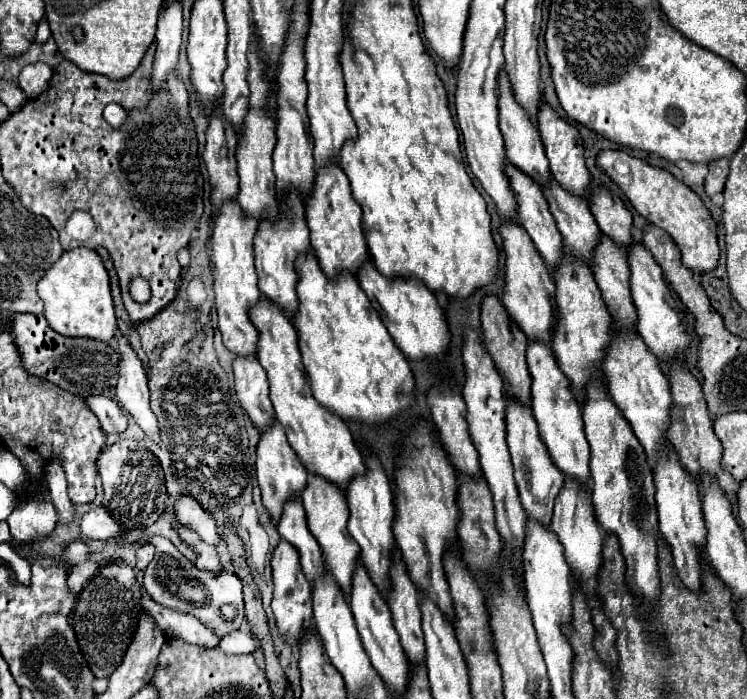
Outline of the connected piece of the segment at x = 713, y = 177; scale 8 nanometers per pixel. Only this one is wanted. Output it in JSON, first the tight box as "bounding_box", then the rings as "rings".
{"bounding_box":[704,158,728,196],"rings":[[[722,158],[722,160],[714,160],[708,164],[708,178],[704,182],[704,188],[706,188],[706,194],[708,196],[714,196],[718,192],[724,190],[724,184],[726,184],[726,176],[728,176],[728,160]]]}

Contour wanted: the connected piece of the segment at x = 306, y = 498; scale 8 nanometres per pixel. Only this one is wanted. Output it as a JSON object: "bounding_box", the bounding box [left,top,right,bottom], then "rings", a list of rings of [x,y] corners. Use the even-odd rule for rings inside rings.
{"bounding_box":[300,474,360,596],"rings":[[[308,474],[308,482],[300,494],[300,500],[302,500],[304,510],[306,510],[308,528],[324,552],[324,562],[332,570],[336,582],[342,586],[344,594],[348,596],[360,550],[358,550],[356,542],[352,542],[352,536],[348,534],[348,528],[346,528],[346,522],[348,522],[346,496],[342,494],[342,490],[338,486],[334,486],[334,482],[328,482],[326,478],[320,478],[316,474]]]}

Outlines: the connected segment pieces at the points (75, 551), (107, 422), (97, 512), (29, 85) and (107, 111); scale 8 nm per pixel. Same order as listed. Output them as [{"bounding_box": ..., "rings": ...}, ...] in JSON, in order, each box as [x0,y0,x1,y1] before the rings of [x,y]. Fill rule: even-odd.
[{"bounding_box":[65,542,88,565],"rings":[[[80,542],[69,543],[65,550],[68,562],[70,562],[72,565],[76,565],[79,564],[80,562],[84,562],[87,560],[86,558],[88,549],[87,546],[83,543]]]},{"bounding_box":[88,396,126,434],"rings":[[[88,396],[88,406],[92,406],[92,412],[98,416],[106,434],[122,434],[126,430],[126,414],[110,396]]]},{"bounding_box":[82,506,126,540],"rings":[[[98,506],[98,508],[92,508],[90,512],[84,514],[82,522],[82,532],[92,538],[92,540],[116,540],[120,538],[126,530],[108,514],[106,508]]]},{"bounding_box":[18,62,52,98],"rings":[[[44,62],[28,64],[22,68],[22,72],[18,76],[18,86],[26,92],[28,98],[34,98],[36,94],[40,94],[44,90],[44,86],[48,86],[50,74],[52,74],[52,68]]]},{"bounding_box":[104,106,124,126],"rings":[[[106,106],[104,108],[104,118],[112,124],[112,126],[122,126],[124,124],[124,108],[122,106]]]}]

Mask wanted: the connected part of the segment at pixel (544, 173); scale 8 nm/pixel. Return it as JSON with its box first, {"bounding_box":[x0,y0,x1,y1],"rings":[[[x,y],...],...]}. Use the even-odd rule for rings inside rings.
{"bounding_box":[498,68,550,184],"rings":[[[504,68],[498,72],[498,124],[500,124],[500,132],[504,136],[504,146],[506,146],[508,160],[514,166],[518,166],[522,172],[526,172],[534,182],[548,184],[548,180],[550,180],[548,158],[544,154],[544,146],[542,146],[538,128],[536,128],[536,124],[532,124],[528,112],[516,102],[514,94],[512,94],[510,78],[508,78]]]}

